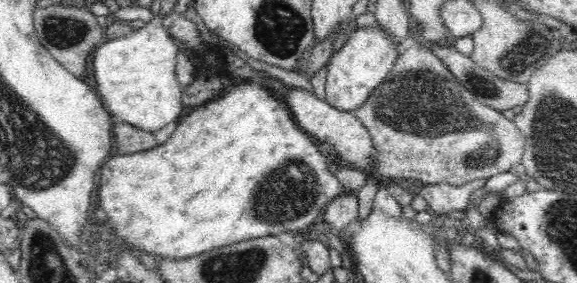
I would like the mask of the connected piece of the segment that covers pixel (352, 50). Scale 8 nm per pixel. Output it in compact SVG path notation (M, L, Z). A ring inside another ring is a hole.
M377 23L374 27L354 29L344 45L329 59L325 102L348 112L362 107L362 103L366 103L373 89L376 89L391 72L398 56L397 45L398 43L395 43Z

